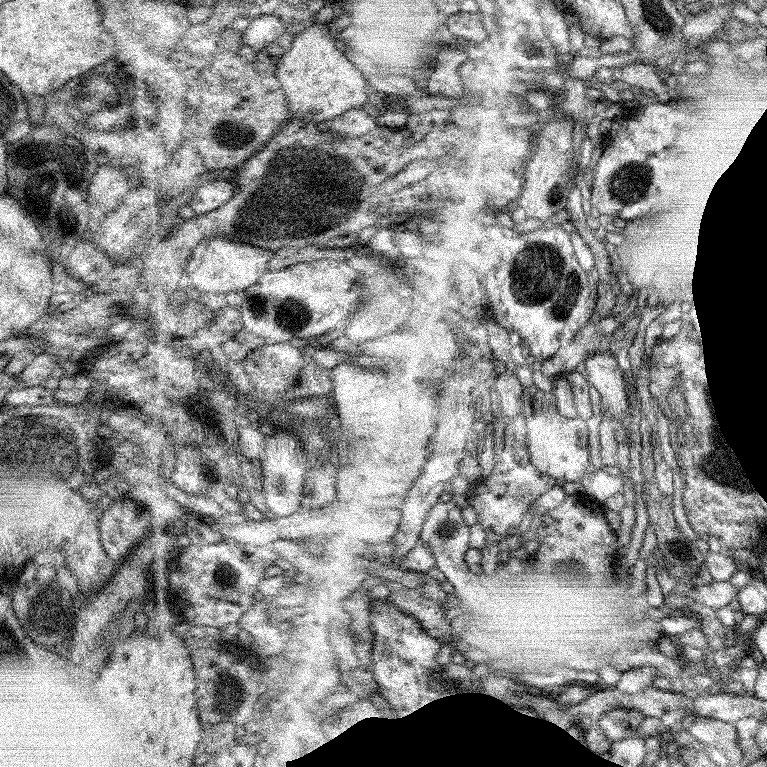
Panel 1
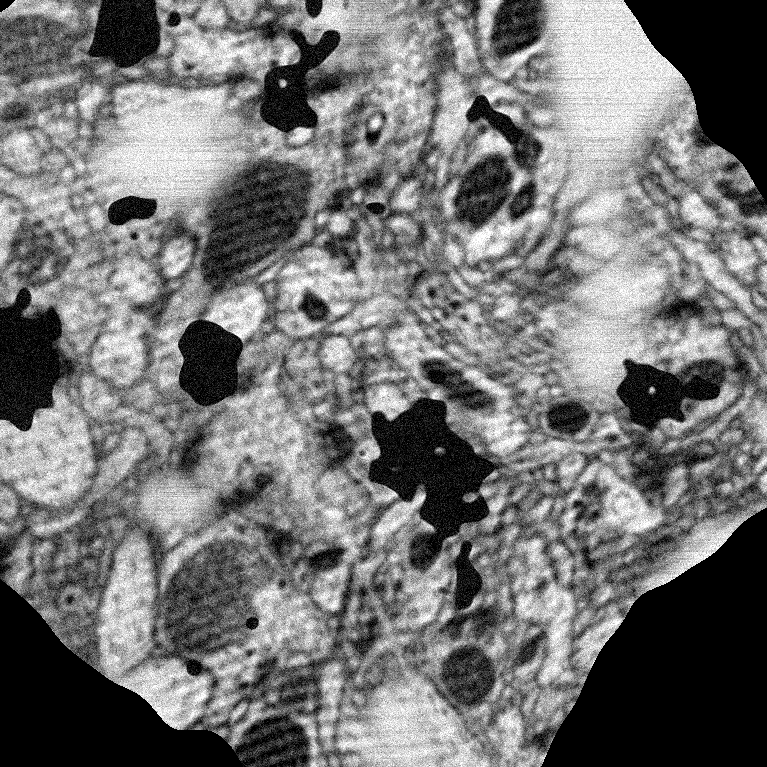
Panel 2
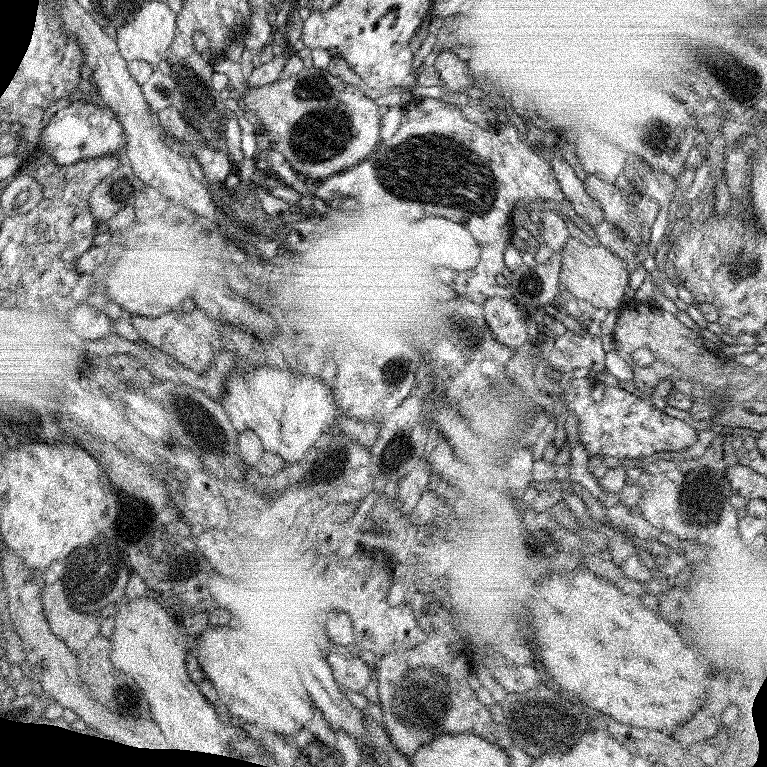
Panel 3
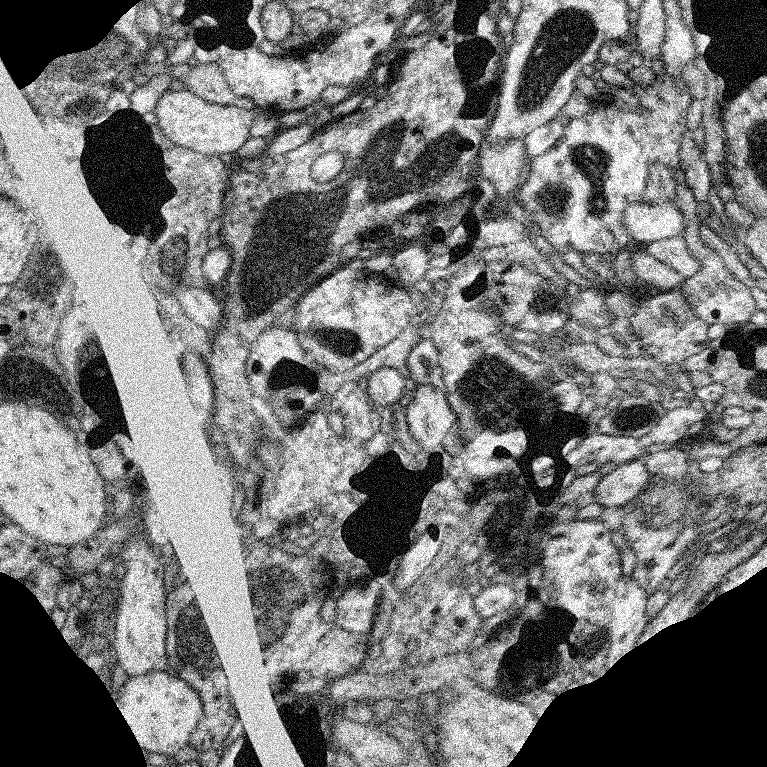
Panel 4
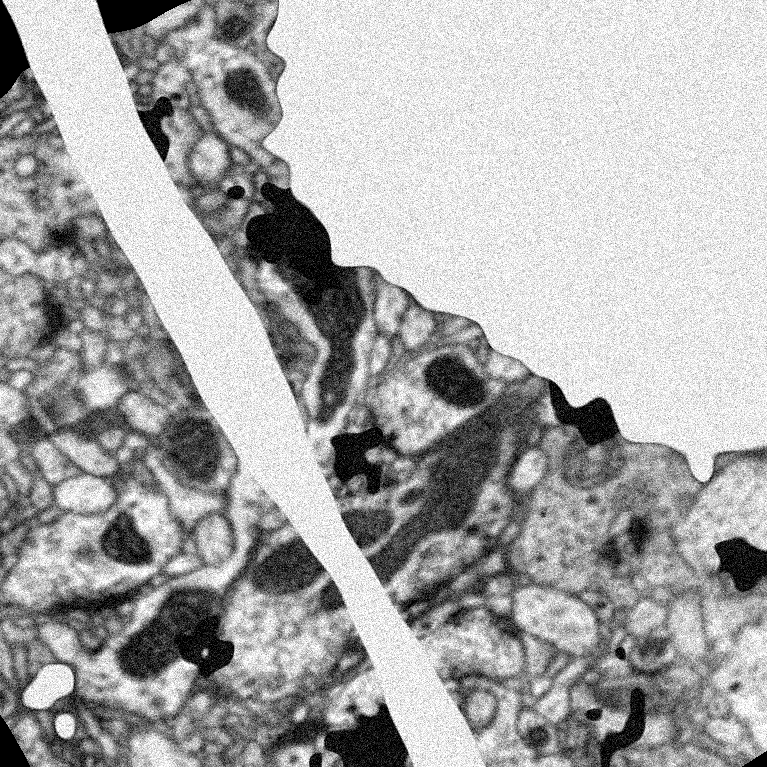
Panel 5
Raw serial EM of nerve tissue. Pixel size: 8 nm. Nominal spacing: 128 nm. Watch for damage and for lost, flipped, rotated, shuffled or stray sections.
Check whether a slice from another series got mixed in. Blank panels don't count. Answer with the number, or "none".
none

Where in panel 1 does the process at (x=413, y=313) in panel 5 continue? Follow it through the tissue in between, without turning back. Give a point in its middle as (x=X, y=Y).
(x=274, y=367)

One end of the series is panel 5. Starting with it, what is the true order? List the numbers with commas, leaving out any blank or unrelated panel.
5, 4, 2, 1, 3

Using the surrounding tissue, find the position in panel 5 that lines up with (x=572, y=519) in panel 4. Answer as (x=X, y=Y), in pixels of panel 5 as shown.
(x=255, y=149)

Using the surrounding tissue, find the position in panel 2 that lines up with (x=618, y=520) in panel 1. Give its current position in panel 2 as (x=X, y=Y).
(x=717, y=301)

